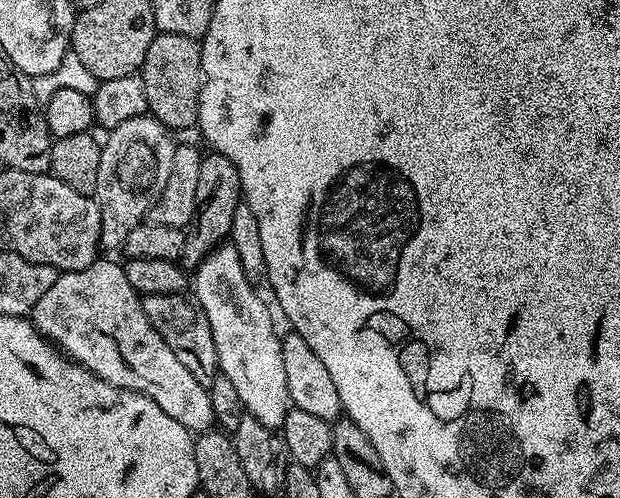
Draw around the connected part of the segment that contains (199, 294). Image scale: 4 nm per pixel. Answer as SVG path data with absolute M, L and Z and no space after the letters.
M223 243L214 248L209 255L198 264L192 273L193 300L208 315L208 327L212 327L212 343L216 343L216 355L221 376L232 379L232 387L236 387L236 395L240 395L243 410L259 420L264 427L281 430L288 411L292 408L288 395L288 381L284 379L284 355L282 354L282 337L274 330L274 321L270 318L270 309L258 298L255 286L244 275L240 267L236 247Z

